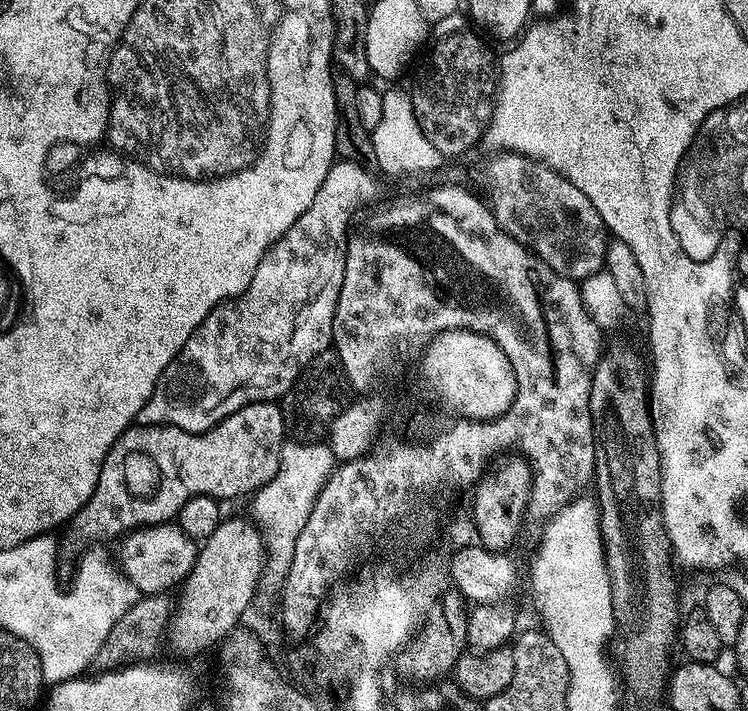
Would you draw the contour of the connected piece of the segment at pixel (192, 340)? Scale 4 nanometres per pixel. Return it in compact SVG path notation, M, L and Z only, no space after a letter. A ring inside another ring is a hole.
M337 159L333 163L332 169L328 171L326 178L322 182L322 186L318 186L318 194L314 194L314 202L310 202L306 214L299 216L294 222L294 226L290 226L290 230L286 230L284 237L277 244L272 245L272 249L262 258L262 262L258 262L258 270L254 270L254 278L250 282L248 289L241 296L237 296L236 299L226 300L223 304L218 305L202 321L198 326L198 330L194 330L194 334L190 334L186 346L176 355L176 360L170 362L170 366L166 366L166 370L158 378L158 386L154 386L154 394L150 394L150 402L146 402L146 406L142 406L142 410L136 415L137 425L169 424L187 432L207 432L211 428L215 428L216 425L221 424L230 414L263 400L269 402L279 401L281 399L279 396L283 392L290 391L294 386L297 387L299 381L298 370L303 368L304 364L312 364L316 360L314 359L315 356L324 347L327 349L331 345L334 310L338 306L338 294L342 290L342 278L344 277L344 267L346 266L346 237L350 232L348 223L351 222L352 215L359 210L360 204L369 203L368 205L371 205L373 203L371 200L376 196L376 179L377 177L373 173L362 170L360 166L354 166L354 162Z

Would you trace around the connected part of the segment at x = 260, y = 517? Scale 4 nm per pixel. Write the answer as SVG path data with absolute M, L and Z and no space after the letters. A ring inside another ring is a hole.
M288 440L280 451L278 474L268 484L257 489L253 497L256 504L255 519L263 524L266 542L272 557L289 560L293 556L294 542L298 540L306 518L325 481L336 465L336 459L327 443L314 440Z

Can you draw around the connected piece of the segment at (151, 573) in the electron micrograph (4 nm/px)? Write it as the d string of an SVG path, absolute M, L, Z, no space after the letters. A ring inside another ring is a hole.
M176 522L135 529L127 533L119 544L119 571L141 594L164 594L175 584L176 587L183 585L192 572L198 551L197 541L191 540Z

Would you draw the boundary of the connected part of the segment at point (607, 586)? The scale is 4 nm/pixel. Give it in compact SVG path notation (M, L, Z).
M580 494L569 501L568 504L561 506L552 516L547 517L544 533L540 536L540 545L536 548L536 557L532 560L532 588L536 591L536 604L540 607L540 616L544 619L543 627L546 629L548 636L554 642L554 646L558 646L558 650L562 650L562 658L566 658L566 666L568 672L576 672L576 668L584 668L584 664L600 664L600 658L605 653L600 651L600 644L609 647L604 640L604 636L613 639L608 633L608 628L617 631L616 610L612 607L612 583L610 582L610 574L608 573L608 563L604 557L604 539L600 533L600 505L596 503L591 495Z

